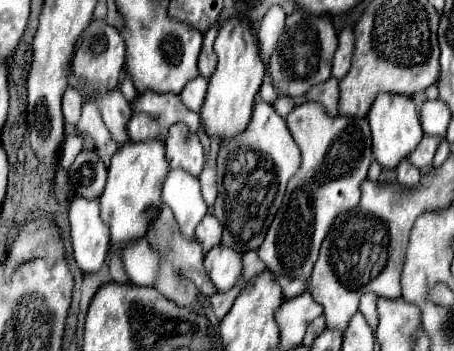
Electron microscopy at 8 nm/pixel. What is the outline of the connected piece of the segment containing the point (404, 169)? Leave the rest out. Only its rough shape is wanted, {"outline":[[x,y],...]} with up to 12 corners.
{"outline":[[407,158],[397,166],[397,182],[413,188],[419,184],[421,170],[411,168]]}

